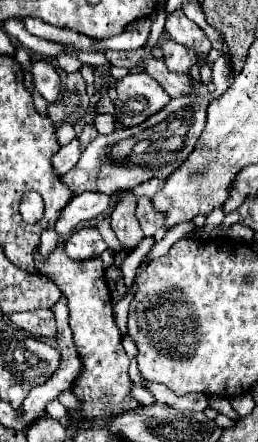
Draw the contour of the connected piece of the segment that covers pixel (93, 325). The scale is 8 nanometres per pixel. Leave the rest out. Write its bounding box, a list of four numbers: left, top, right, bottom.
[35,248,139,418]

